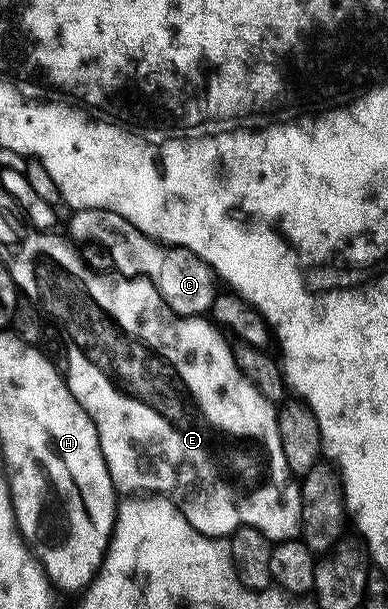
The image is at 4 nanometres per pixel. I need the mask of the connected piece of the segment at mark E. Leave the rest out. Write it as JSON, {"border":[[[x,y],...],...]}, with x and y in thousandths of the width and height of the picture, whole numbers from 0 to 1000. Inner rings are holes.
{"border":[[[103,388],[88,414],[111,424],[95,429],[95,476],[98,493],[108,506],[162,539],[162,547],[175,553],[173,560],[173,599],[183,606],[227,606],[235,611],[235,634],[224,639],[224,626],[214,619],[173,619],[173,632],[183,637],[183,647],[198,655],[198,662],[214,665],[214,673],[240,688],[250,701],[250,714],[260,727],[265,752],[276,762],[276,772],[286,782],[299,805],[338,813],[351,806],[376,806],[389,813],[418,813],[438,816],[451,826],[454,836],[466,837],[477,852],[510,875],[557,885],[582,883],[626,862],[652,865],[673,872],[701,888],[745,888],[768,883],[781,859],[781,811],[773,798],[760,796],[755,778],[735,750],[735,734],[724,734],[724,708],[719,706],[719,680],[711,660],[693,657],[673,645],[634,616],[629,616],[606,594],[606,575],[598,562],[570,545],[567,535],[546,530],[531,519],[505,517],[500,521],[472,521],[451,514],[430,501],[428,491],[405,478],[405,471],[376,455],[325,455],[294,452],[284,455],[276,448],[242,448],[219,430],[204,424],[204,415],[191,401],[170,388],[131,389]],[[358,560],[381,567],[399,580],[369,580],[358,586]]]}

